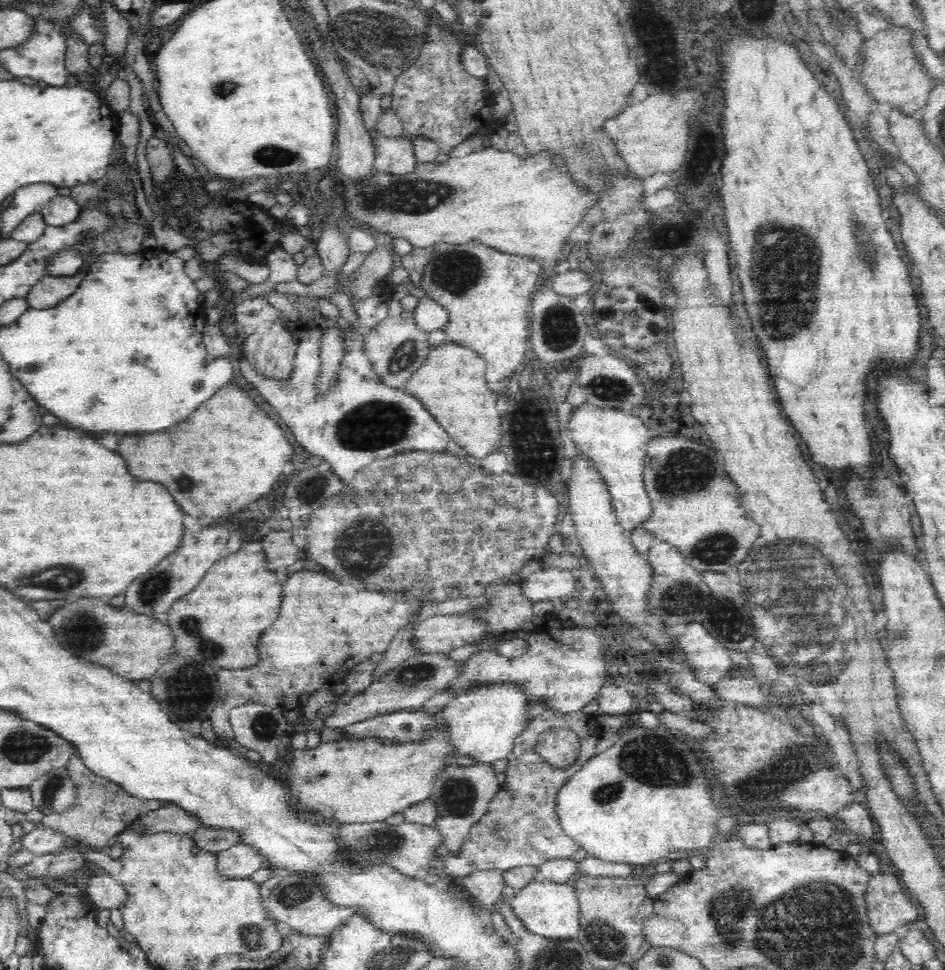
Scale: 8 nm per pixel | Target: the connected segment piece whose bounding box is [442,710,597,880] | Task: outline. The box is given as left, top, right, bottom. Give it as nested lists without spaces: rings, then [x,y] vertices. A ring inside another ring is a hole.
[[[546,710],[530,718],[514,737],[513,747],[505,756],[508,766],[504,772],[506,778],[489,802],[488,810],[472,826],[460,850],[449,852],[443,858],[442,875],[446,880],[467,877],[473,870],[478,869],[500,869],[504,872],[515,866],[540,866],[552,859],[568,859],[580,849],[574,840],[563,833],[555,813],[555,800],[558,790],[566,784],[565,780],[578,772],[594,755],[597,742],[586,742],[586,746],[581,746],[581,753],[576,761],[578,766],[566,768],[554,768],[536,753],[535,748],[539,734],[547,728],[570,728],[570,731],[580,734],[578,718],[582,718],[584,724],[590,722],[590,717],[582,710],[570,714]]]

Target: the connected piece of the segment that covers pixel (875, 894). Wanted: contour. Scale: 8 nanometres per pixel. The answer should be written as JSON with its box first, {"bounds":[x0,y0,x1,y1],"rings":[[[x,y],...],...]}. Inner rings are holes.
{"bounds":[864,873,917,937],"rings":[[[876,873],[868,879],[864,899],[871,930],[876,937],[895,933],[896,929],[915,922],[917,908],[909,900],[895,875]]]}

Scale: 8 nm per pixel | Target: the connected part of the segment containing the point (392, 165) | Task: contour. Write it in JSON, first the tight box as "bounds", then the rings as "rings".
{"bounds":[373,134,416,174],"rings":[[[374,134],[373,149],[374,170],[386,171],[390,174],[408,174],[416,166],[412,137],[406,134],[400,136]]]}

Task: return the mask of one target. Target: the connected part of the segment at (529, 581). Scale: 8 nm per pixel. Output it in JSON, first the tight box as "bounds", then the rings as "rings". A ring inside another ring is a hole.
{"bounds":[520,568,576,603],"rings":[[[541,568],[520,582],[521,595],[525,600],[533,603],[544,600],[552,601],[554,598],[566,600],[576,596],[575,581],[574,574],[570,570]]]}

